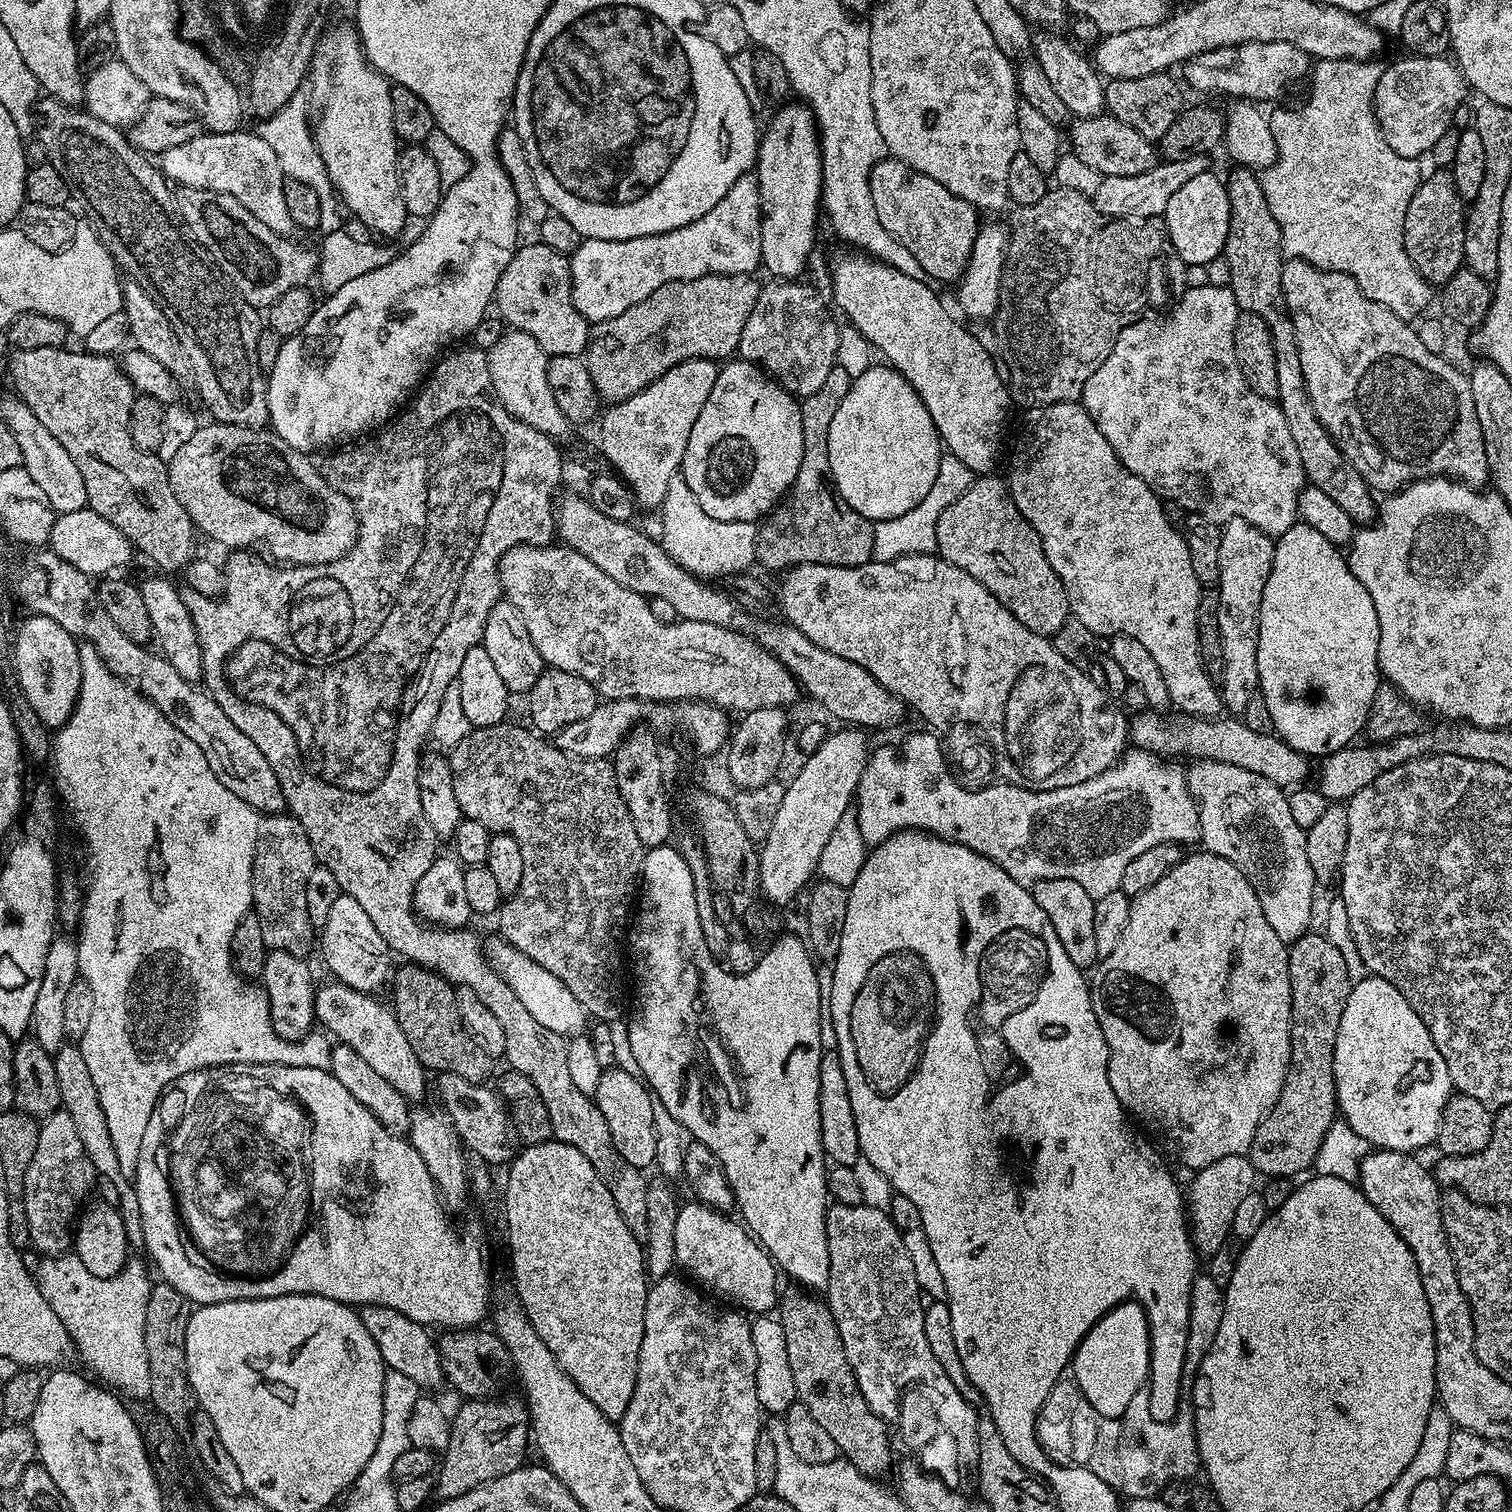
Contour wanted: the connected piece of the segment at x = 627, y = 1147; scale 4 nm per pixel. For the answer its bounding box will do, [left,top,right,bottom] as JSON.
[594,1067,656,1170]

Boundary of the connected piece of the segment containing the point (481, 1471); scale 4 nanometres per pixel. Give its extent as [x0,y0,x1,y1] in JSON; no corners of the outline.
[434,1396,530,1500]

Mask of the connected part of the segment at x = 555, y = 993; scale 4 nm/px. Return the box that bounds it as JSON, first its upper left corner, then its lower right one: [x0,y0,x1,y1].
[482,934,585,1038]

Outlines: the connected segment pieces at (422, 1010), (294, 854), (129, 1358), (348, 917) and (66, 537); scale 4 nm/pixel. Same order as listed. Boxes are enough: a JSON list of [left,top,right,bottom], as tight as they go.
[[396,966,493,1084],[252,814,318,957],[38,1254,153,1397],[318,895,388,994],[50,508,134,578]]

